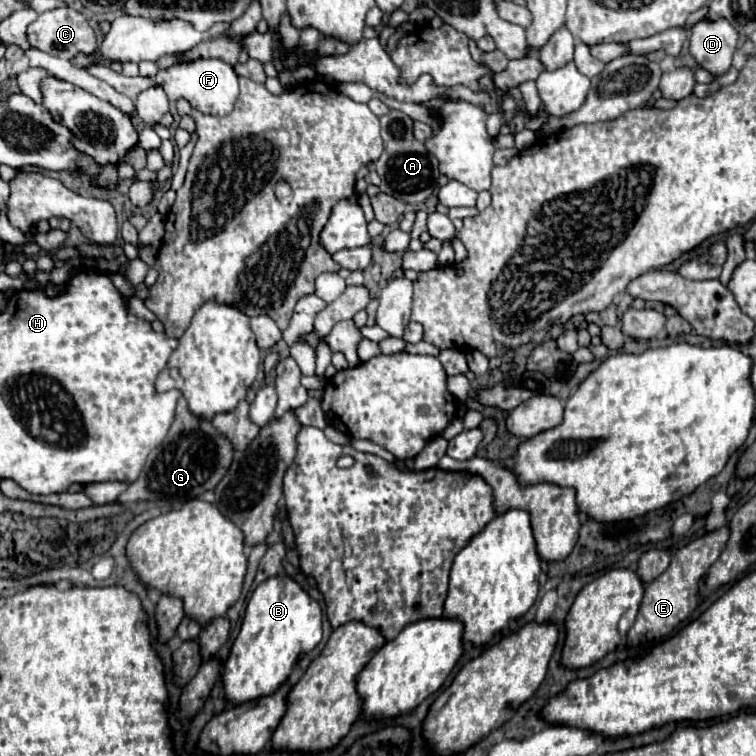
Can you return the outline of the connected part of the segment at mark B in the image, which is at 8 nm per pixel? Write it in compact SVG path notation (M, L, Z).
M287 575L263 581L251 595L241 631L223 667L223 693L231 703L247 703L275 693L291 675L301 655L321 641L321 605Z

